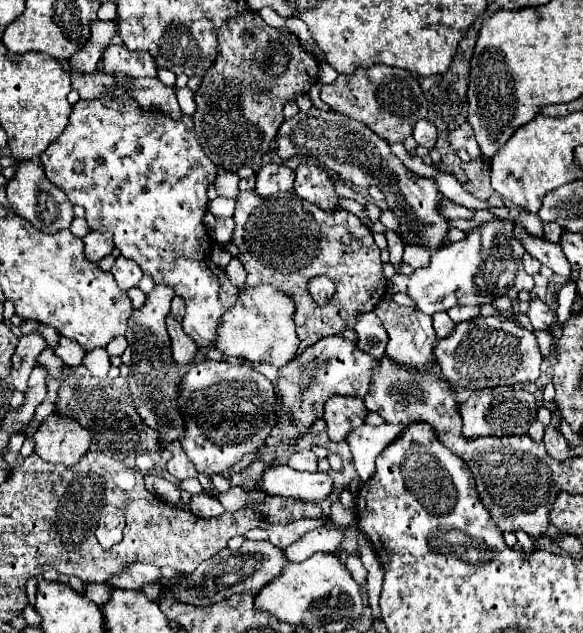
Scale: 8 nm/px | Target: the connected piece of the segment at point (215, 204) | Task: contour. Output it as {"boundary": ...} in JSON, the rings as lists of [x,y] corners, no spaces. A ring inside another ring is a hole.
{"boundary":[[[215,198],[209,202],[209,212],[215,218],[231,218],[235,212],[235,200],[233,198]]]}

